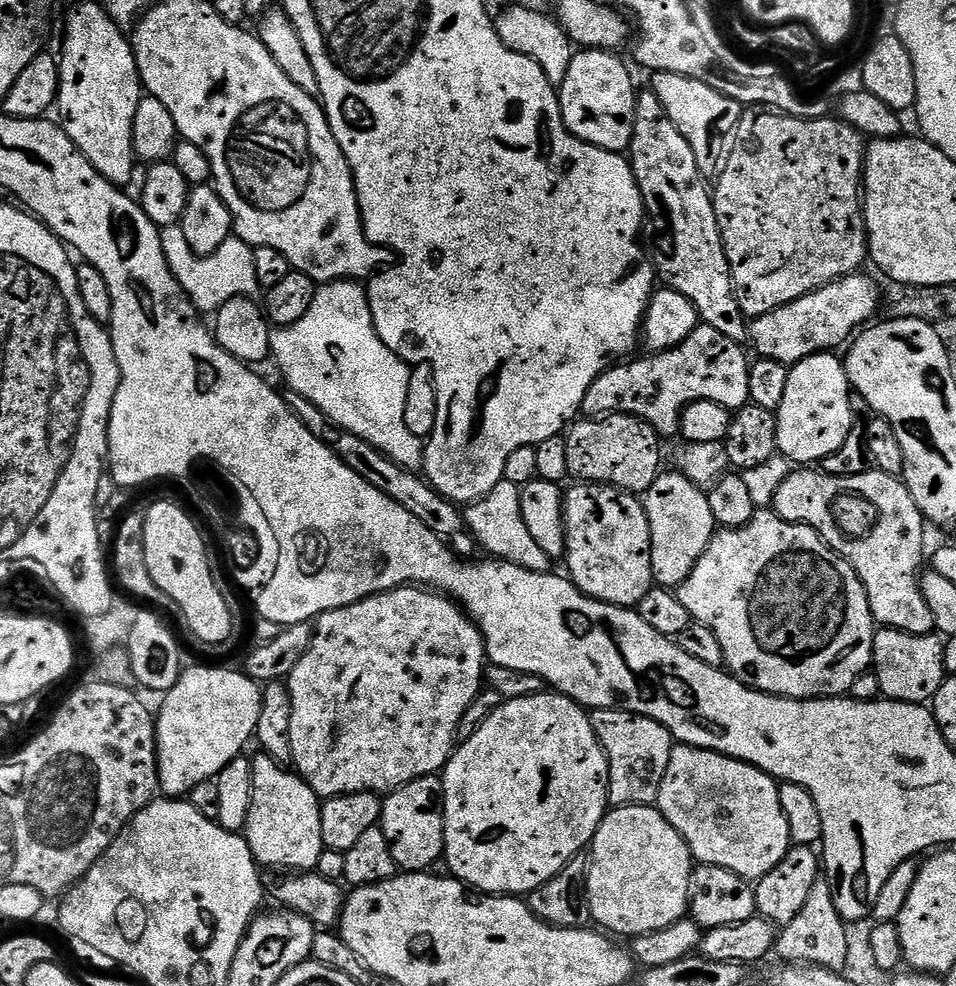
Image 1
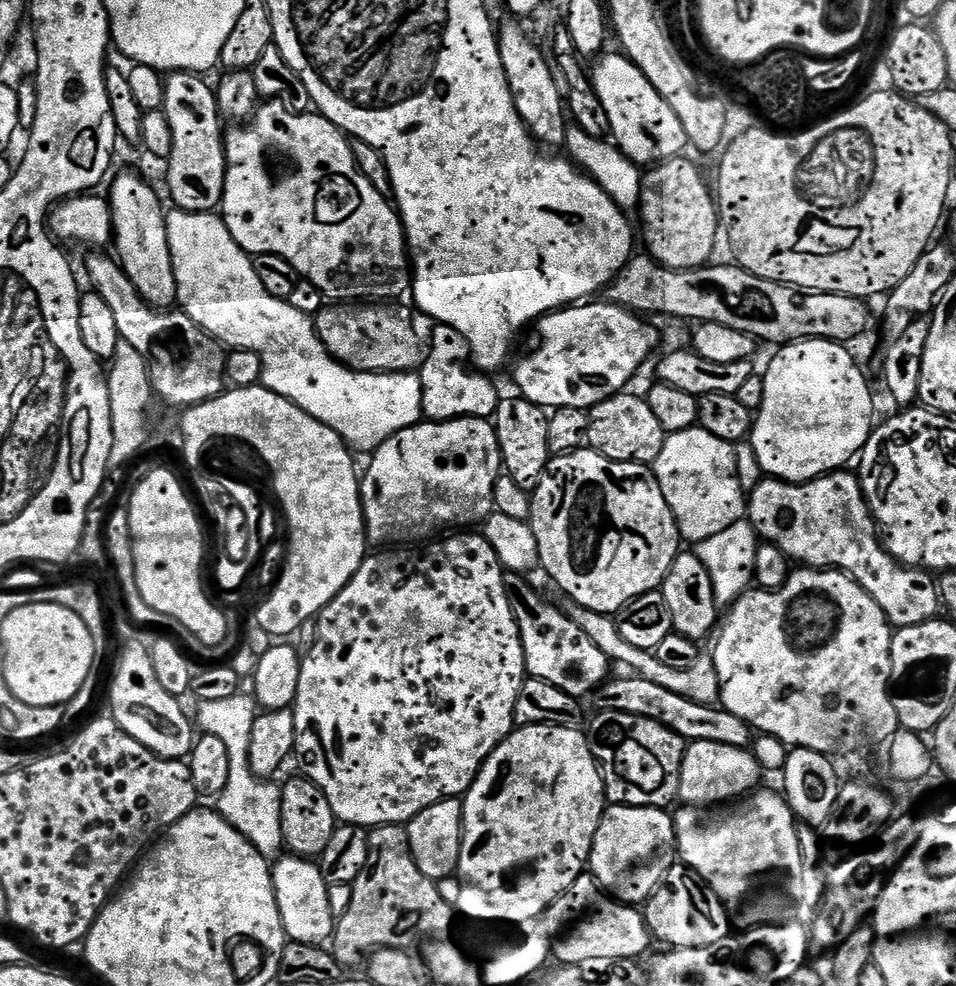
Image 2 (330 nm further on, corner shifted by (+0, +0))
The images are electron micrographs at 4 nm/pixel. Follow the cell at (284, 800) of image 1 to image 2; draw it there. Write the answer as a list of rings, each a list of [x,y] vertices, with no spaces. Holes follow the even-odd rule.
[[[284,854],[271,865],[271,870],[272,885],[276,891],[278,910],[282,914],[285,937],[297,944],[323,945],[331,941],[334,917],[330,910],[329,885],[320,873],[319,863],[303,856]]]

